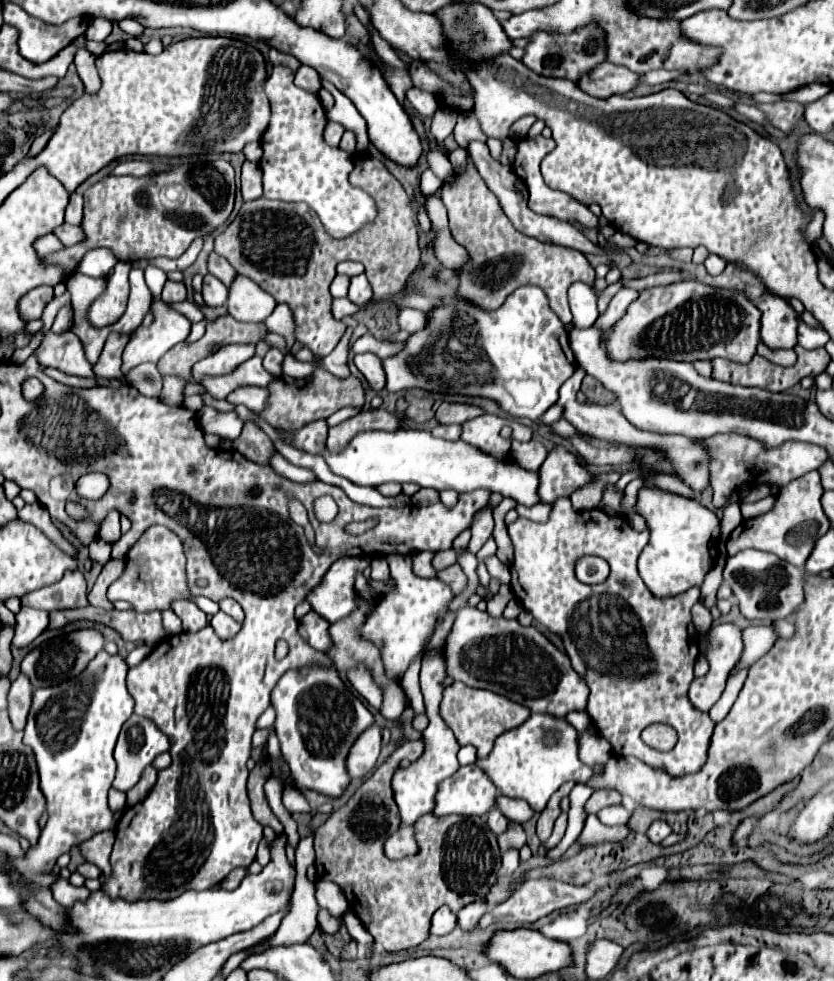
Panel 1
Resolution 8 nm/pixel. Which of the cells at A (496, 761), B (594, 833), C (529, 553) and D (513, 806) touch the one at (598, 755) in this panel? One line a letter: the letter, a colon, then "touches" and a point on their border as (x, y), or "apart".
A: touches (581, 757)
B: apart
C: touches (606, 740)
D: apart

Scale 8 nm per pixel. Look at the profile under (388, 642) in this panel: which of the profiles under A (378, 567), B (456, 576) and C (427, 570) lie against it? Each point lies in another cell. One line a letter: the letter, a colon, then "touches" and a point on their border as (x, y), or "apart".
A: touches (388, 566)
B: touches (447, 583)
C: touches (416, 573)

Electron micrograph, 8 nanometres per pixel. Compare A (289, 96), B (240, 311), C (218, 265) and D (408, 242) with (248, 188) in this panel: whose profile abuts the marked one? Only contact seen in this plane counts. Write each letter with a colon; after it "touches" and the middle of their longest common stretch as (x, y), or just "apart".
A: touches (261, 178)
B: apart
C: apart
D: touches (253, 199)

